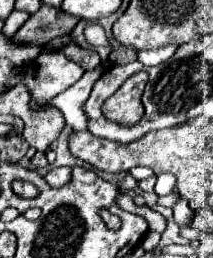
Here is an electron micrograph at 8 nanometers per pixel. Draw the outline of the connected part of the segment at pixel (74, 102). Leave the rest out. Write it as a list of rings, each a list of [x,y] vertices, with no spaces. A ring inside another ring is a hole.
[[[102,67],[86,71],[72,87],[68,87],[62,95],[56,95],[54,101],[50,101],[50,105],[58,107],[64,113],[66,125],[70,125],[74,131],[86,131],[88,115],[84,111],[84,103],[88,101],[90,91],[100,75],[102,75]]]

